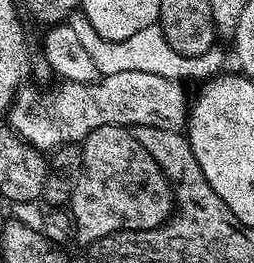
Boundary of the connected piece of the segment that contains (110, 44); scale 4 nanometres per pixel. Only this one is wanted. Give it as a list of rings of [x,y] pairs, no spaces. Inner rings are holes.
[[[158,24],[145,26],[145,30],[140,30],[138,34],[133,34],[133,38],[125,38],[121,42],[112,40],[102,40],[92,28],[83,26],[79,28],[81,46],[89,50],[93,62],[99,67],[100,73],[120,72],[121,70],[139,70],[145,74],[161,74],[161,78],[169,78],[180,82],[187,82],[192,76],[198,82],[206,82],[212,76],[220,75],[224,71],[223,63],[227,56],[219,46],[205,50],[205,54],[196,56],[182,56],[169,46],[162,28]]]

